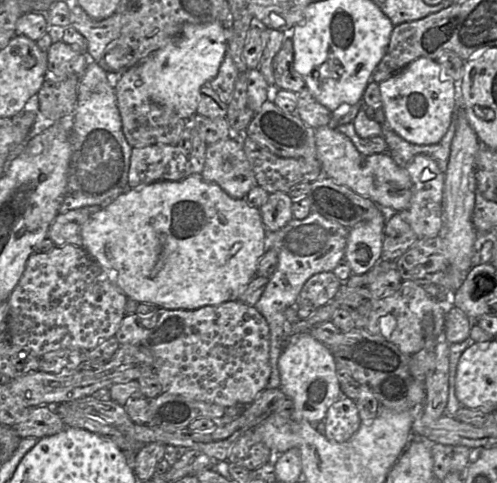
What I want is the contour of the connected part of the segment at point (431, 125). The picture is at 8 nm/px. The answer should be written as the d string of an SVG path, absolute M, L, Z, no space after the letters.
M417 58L378 84L389 128L416 145L436 144L441 140L456 111L455 81L444 73L437 60Z

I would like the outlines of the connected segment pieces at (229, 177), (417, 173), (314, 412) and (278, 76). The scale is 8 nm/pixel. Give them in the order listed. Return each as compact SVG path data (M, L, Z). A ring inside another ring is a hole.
M241 138L220 140L207 147L201 178L217 183L236 199L245 198L258 185L253 169L245 155Z
M418 154L405 166L411 182L411 199L408 207L397 212L407 222L419 239L435 238L442 228L442 198L445 173L441 172L437 163L428 155Z
M310 333L296 334L286 342L278 361L280 388L294 404L290 419L319 423L324 421L329 407L341 396L334 357L326 345Z
M286 38L273 60L275 86L298 93L305 87L305 82L295 70L293 59L293 42L292 39Z

